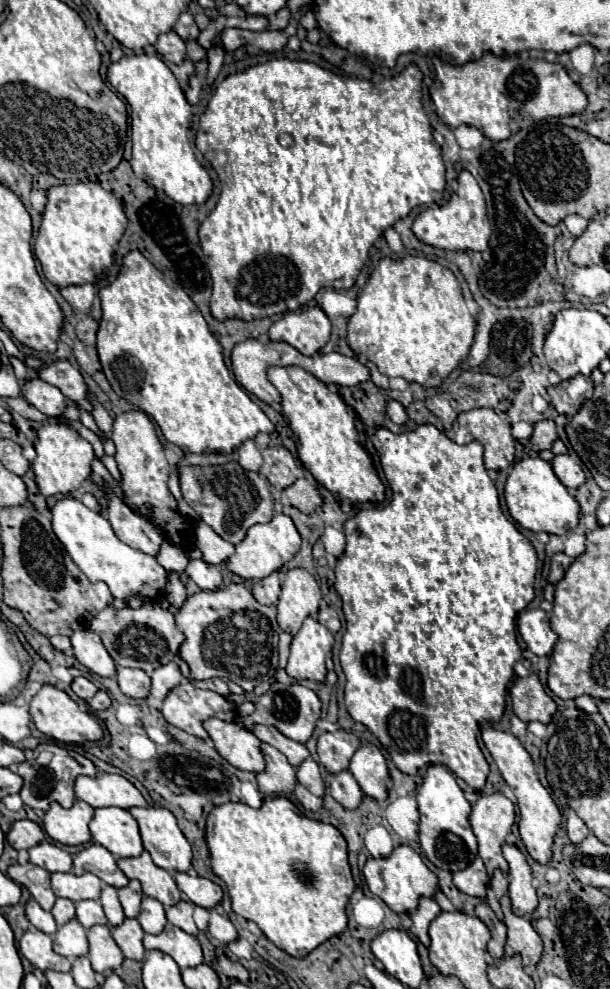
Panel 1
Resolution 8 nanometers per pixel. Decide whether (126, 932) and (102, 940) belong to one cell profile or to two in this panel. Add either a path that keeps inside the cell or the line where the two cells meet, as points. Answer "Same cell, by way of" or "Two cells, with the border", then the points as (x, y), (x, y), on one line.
Two cells, with the border (110, 926), (110, 932), (112, 933), (112, 936), (114, 937), (116, 944), (118, 944), (120, 950), (122, 950), (122, 952), (124, 953), (125, 959)

